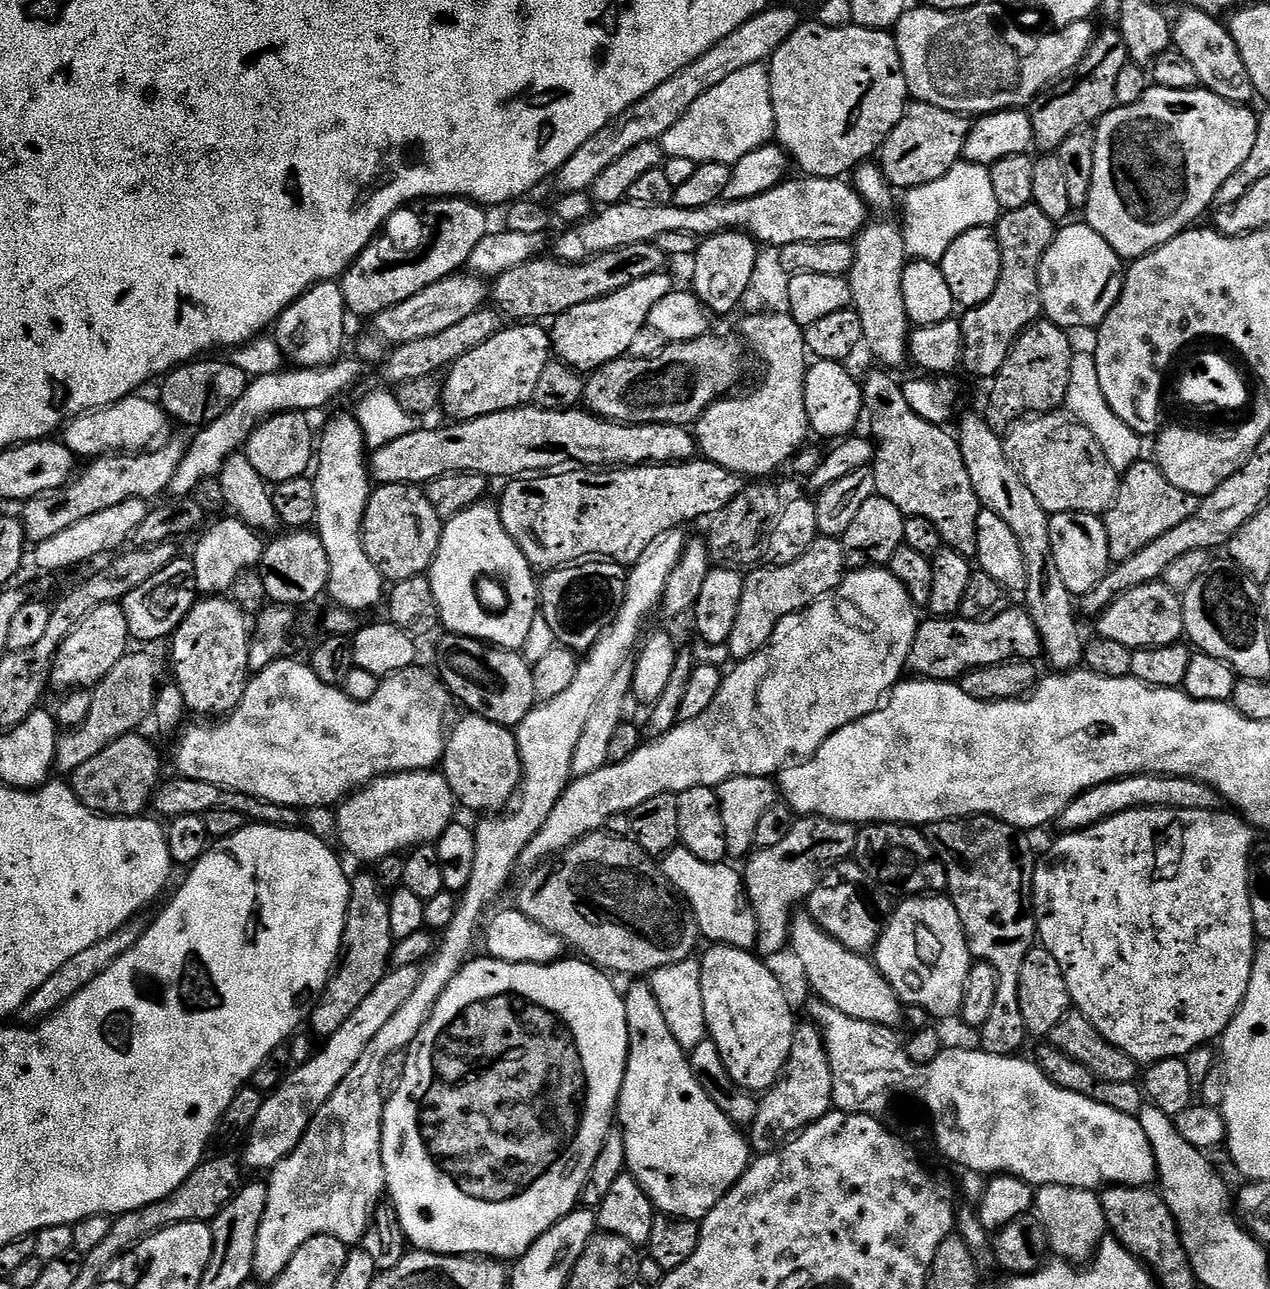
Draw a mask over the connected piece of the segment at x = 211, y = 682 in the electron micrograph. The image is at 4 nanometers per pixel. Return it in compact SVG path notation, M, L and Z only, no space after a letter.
M223 595L210 596L207 598L197 599L196 605L191 608L186 614L186 618L177 626L176 631L172 633L170 637L170 645L172 644L172 668L170 664L170 672L173 672L174 682L182 690L182 698L184 699L184 707L189 713L197 712L197 717L200 718L223 718L229 716L234 709L236 709L242 702L242 694L246 690L250 679L250 673L248 671L248 663L251 652L251 644L253 639L253 633L250 631L249 617L239 608L231 598L225 598Z

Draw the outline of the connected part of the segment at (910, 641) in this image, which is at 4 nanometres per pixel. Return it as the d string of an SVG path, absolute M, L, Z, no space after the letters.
M865 566L849 571L843 582L827 598L816 600L801 613L795 612L786 618L782 618L782 622L778 622L778 626L766 647L758 650L758 654L739 661L735 665L736 669L724 676L722 686L718 690L718 698L714 698L714 702L710 702L710 710L698 714L698 718L685 720L677 724L664 736L657 736L651 742L641 743L640 749L634 754L630 754L630 758L626 758L626 762L607 763L603 768L594 770L594 774L573 779L569 783L568 789L558 798L554 810L550 810L550 818L546 818L542 830L534 836L526 846L526 850L520 855L519 867L521 869L528 868L527 870L539 868L549 858L555 857L557 854L565 852L570 846L577 844L588 833L601 831L612 815L631 814L635 808L642 806L642 802L646 802L658 794L666 794L667 792L679 794L691 788L715 788L717 784L726 782L735 776L775 777L789 762L795 761L797 758L813 756L839 728L844 728L847 724L853 724L855 720L860 720L863 716L868 716L881 707L885 697L891 693L897 684L901 683L908 667L910 646L914 646L914 634L922 623L922 616L919 616L916 612L919 612L918 606L910 598L906 586L902 586L902 582L898 582L898 578L894 578L894 574L887 567Z

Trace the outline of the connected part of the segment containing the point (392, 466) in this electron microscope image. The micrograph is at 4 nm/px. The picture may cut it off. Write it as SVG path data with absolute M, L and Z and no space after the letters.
M535 406L511 408L498 414L486 414L482 418L452 422L447 426L449 428L422 426L416 432L375 449L370 456L371 479L377 485L427 486L434 478L448 476L451 472L477 472L489 478L524 478L529 474L544 474L572 465L587 466L592 470L611 470L638 468L641 464L679 464L698 456L695 435L687 427L679 424L618 424L580 406L566 410L546 410Z

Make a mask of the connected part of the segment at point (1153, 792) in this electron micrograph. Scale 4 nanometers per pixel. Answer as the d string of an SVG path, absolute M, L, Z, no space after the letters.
M1143 772L1137 776L1123 776L1120 780L1111 780L1105 784L1094 786L1083 792L1077 800L1070 802L1066 810L1062 810L1058 827L1061 833L1080 832L1083 828L1094 826L1111 816L1129 812L1135 808L1177 808L1178 810L1210 810L1217 811L1222 799L1206 782L1198 782L1185 776L1153 776L1151 772Z

